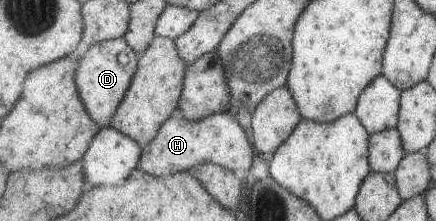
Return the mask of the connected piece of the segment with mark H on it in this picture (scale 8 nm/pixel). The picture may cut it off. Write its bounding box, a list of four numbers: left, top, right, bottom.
[138,111,255,174]

